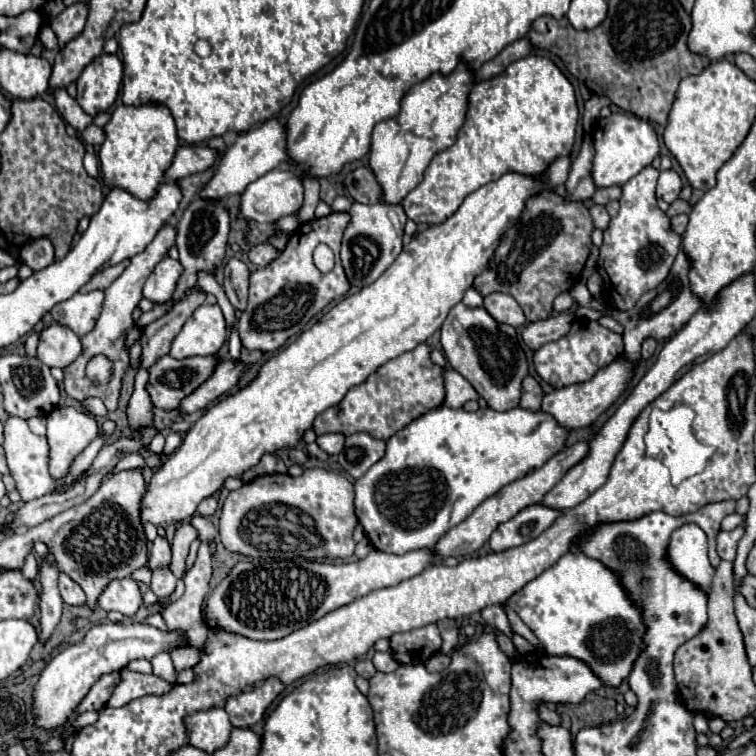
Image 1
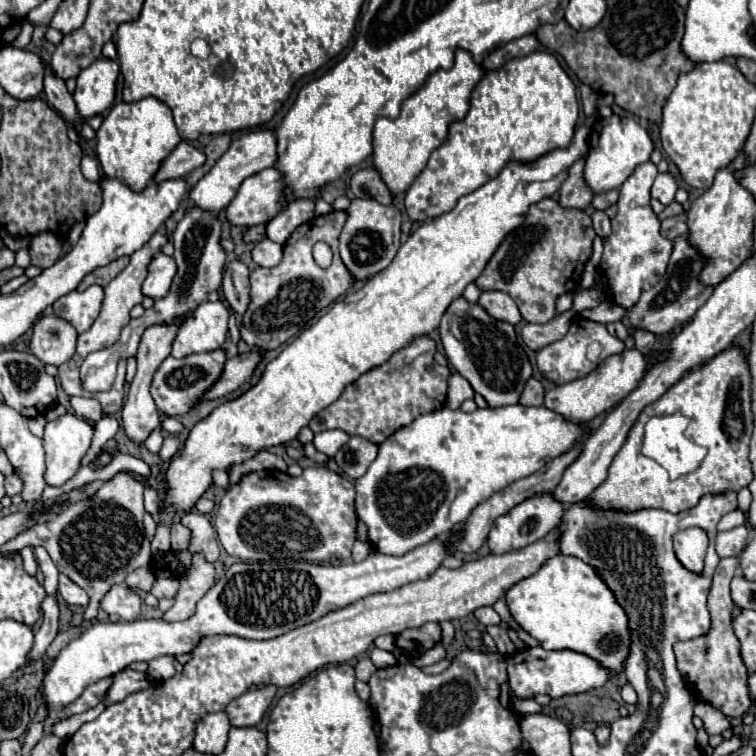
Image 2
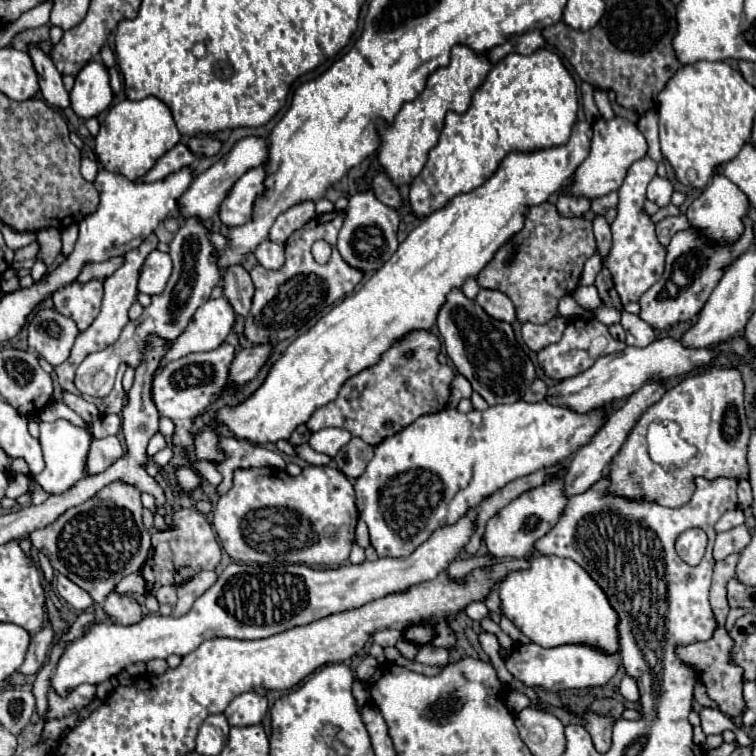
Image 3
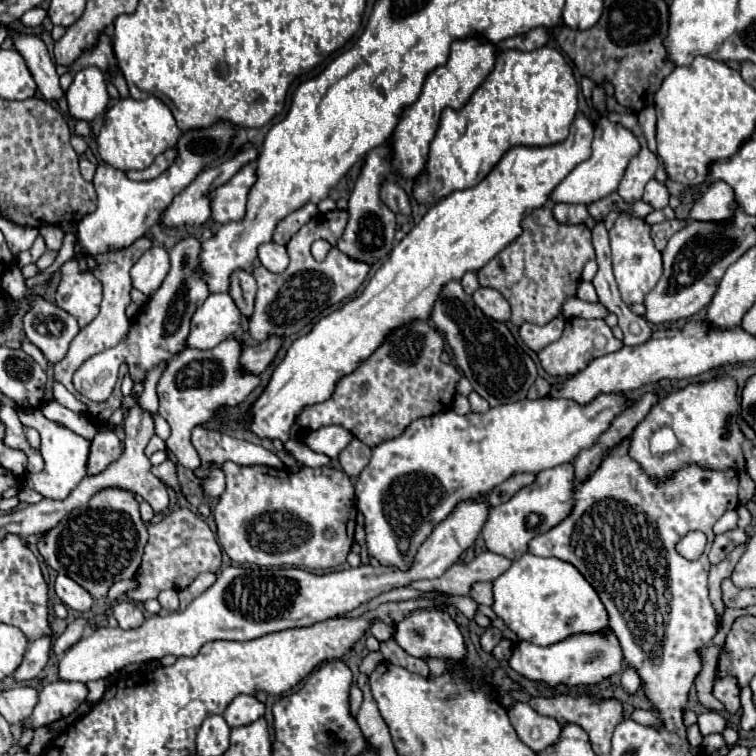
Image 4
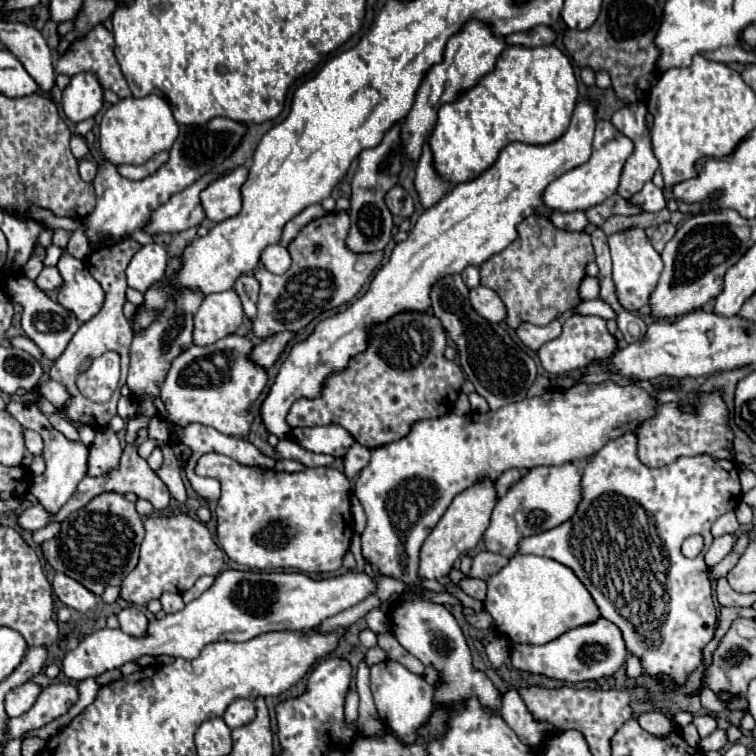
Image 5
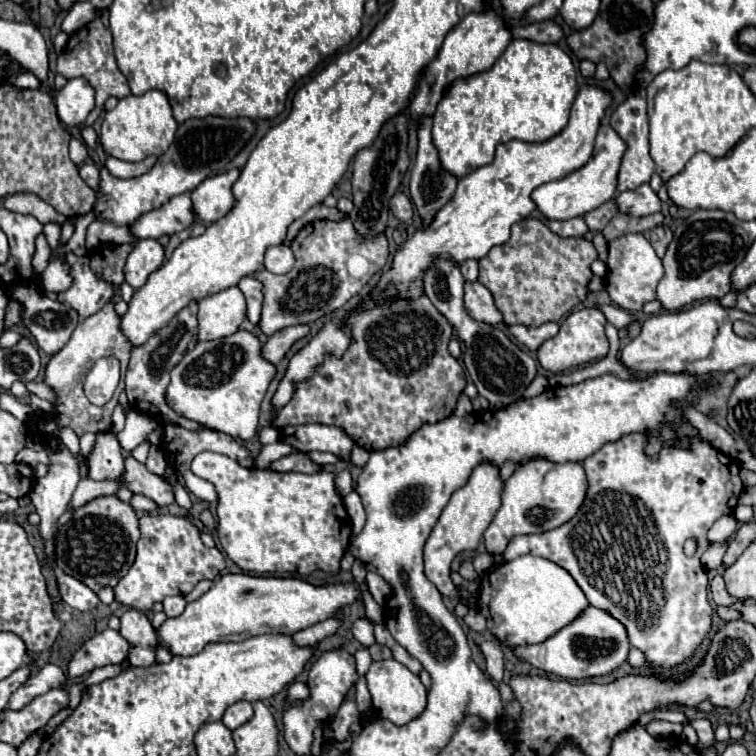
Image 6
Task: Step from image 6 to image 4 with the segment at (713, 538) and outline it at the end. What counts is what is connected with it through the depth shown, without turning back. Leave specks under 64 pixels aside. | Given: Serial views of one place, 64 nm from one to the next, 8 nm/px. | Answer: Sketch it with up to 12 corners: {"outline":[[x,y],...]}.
{"outline":[[728,512],[714,524],[714,534],[728,532],[738,524],[738,512]]}

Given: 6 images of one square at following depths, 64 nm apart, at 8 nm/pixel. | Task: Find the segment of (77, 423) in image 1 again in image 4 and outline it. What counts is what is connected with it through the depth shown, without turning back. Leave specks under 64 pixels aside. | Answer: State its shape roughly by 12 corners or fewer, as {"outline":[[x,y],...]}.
{"outline":[[18,410],[36,428],[46,462],[26,476],[44,498],[66,498],[86,476],[90,442],[40,410]]}

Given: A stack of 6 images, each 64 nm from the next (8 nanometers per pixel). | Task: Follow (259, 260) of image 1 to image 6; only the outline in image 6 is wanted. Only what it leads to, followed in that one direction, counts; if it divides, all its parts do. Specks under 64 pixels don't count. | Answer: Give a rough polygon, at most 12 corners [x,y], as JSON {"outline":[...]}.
{"outline":[[288,246],[266,250],[264,268],[272,274],[286,274],[294,266]]}

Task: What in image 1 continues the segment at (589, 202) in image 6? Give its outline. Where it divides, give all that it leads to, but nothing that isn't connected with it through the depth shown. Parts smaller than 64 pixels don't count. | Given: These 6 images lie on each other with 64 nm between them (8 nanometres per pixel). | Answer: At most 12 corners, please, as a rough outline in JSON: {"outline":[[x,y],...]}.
{"outline":[[600,118],[592,178],[626,184],[660,154],[650,120]]}

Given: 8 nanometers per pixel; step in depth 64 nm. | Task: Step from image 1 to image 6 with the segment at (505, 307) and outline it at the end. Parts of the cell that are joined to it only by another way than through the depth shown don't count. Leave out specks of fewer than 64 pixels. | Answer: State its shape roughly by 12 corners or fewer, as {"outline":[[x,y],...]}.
{"outline":[[480,282],[466,284],[464,302],[476,320],[502,322],[492,292]]}

